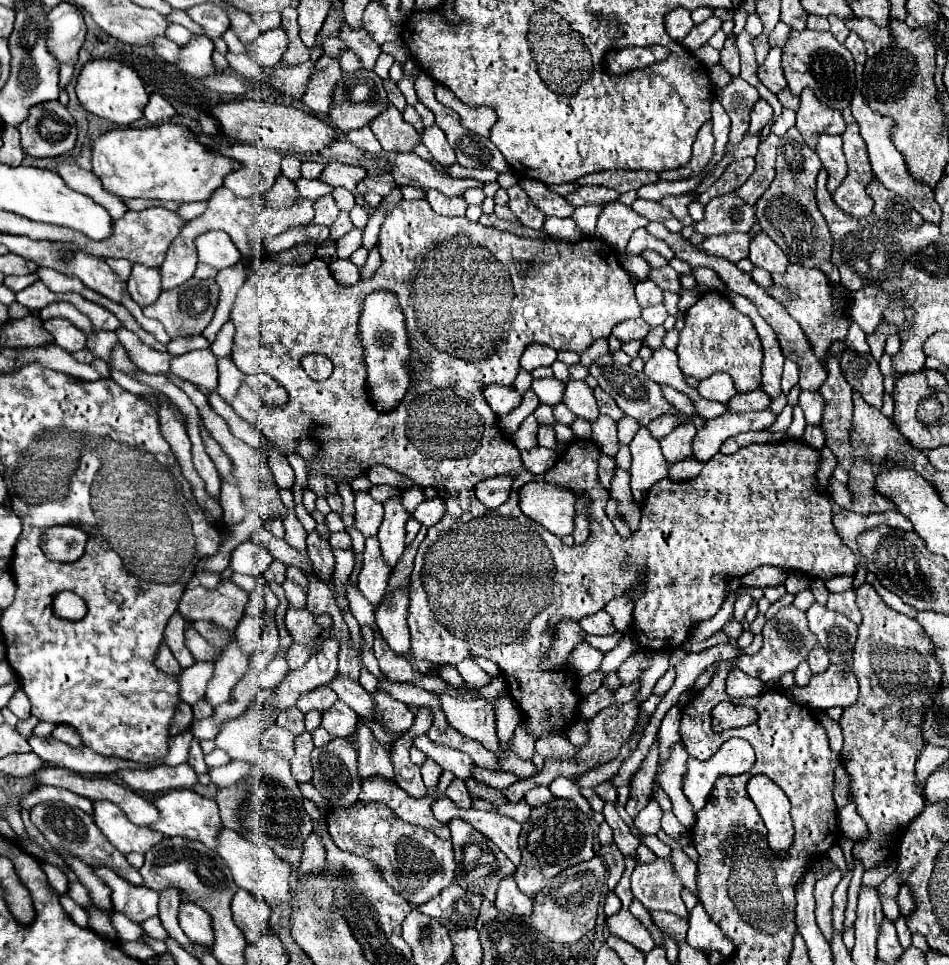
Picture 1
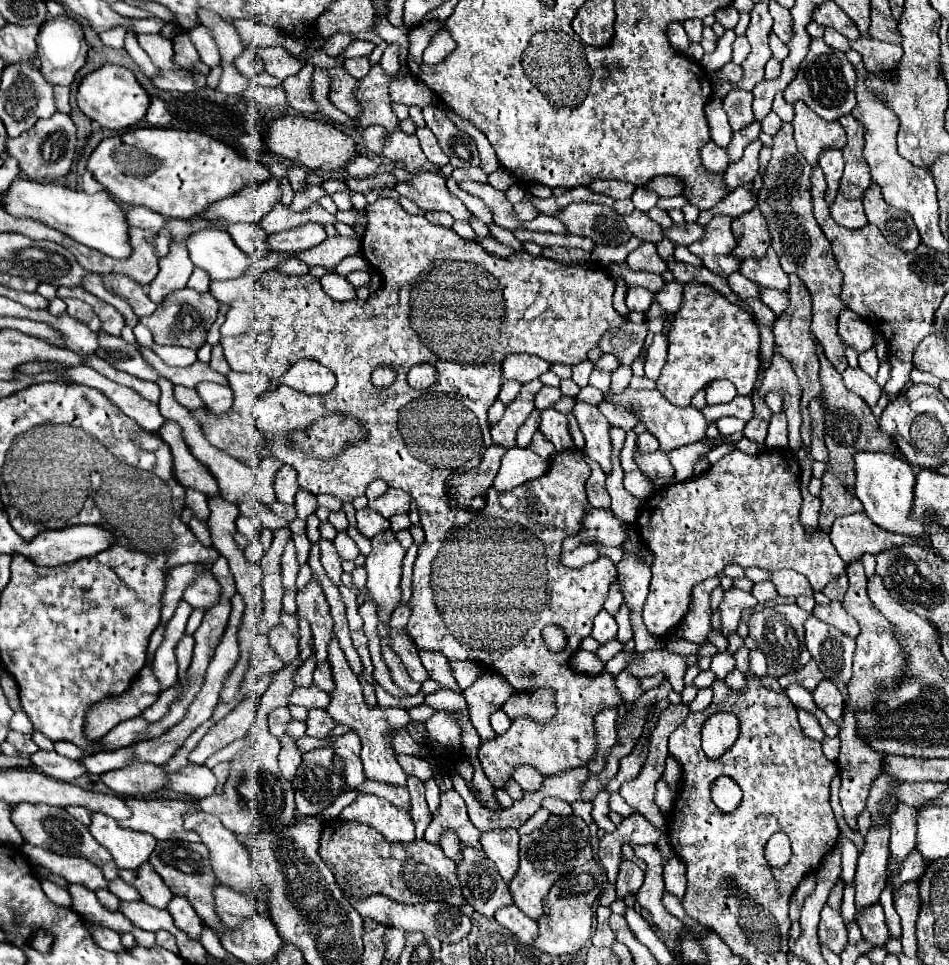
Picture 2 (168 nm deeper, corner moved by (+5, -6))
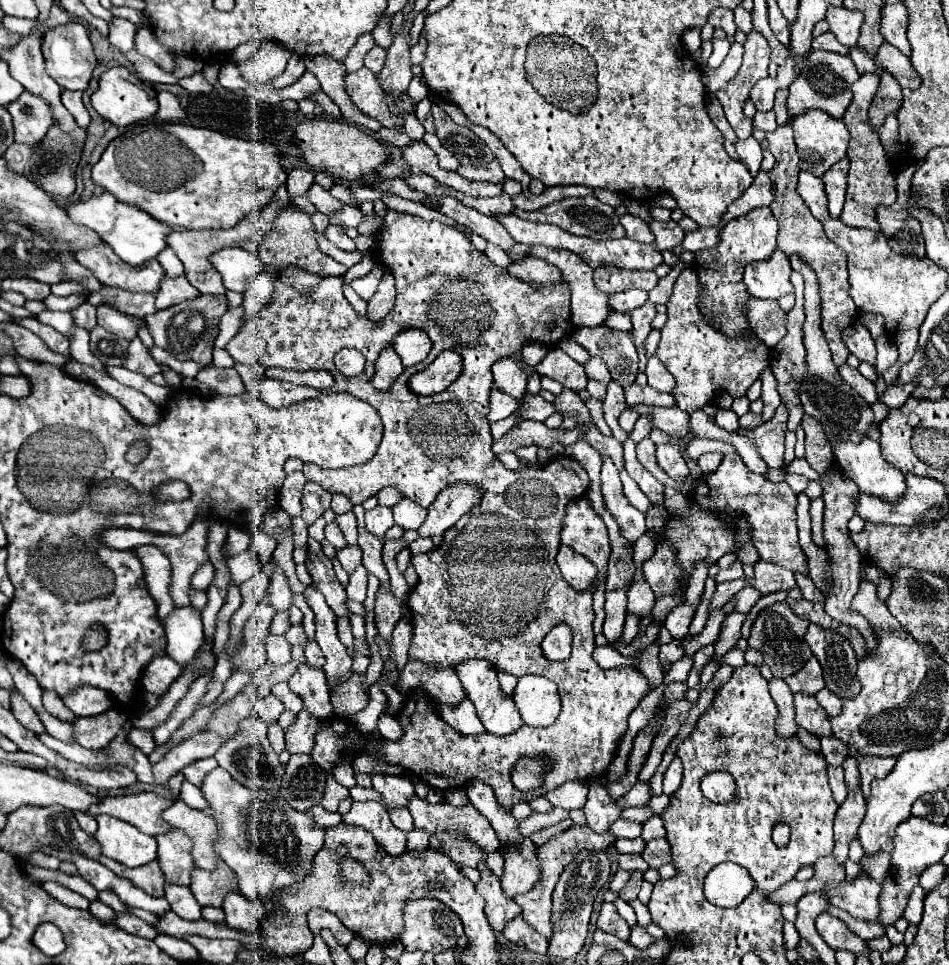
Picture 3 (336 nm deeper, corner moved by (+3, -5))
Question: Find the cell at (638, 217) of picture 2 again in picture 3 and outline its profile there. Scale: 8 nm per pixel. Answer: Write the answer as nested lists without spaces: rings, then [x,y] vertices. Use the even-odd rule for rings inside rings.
[[[631,213],[621,215],[621,225],[625,227],[629,239],[635,239],[635,241],[641,241],[641,243],[653,243],[655,241],[655,235],[649,229],[649,223],[645,223],[643,219],[639,219]]]

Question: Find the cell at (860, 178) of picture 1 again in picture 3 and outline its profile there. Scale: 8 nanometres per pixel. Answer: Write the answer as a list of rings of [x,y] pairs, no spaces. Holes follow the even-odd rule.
[[[863,75],[857,83],[853,83],[853,103],[843,115],[843,121],[851,133],[847,157],[851,161],[849,169],[849,185],[847,185],[847,201],[843,205],[841,221],[849,227],[865,227],[865,229],[879,229],[879,223],[875,219],[875,207],[877,205],[893,205],[897,199],[895,193],[895,175],[891,171],[891,165],[885,157],[885,149],[879,143],[879,135],[875,127],[869,121],[869,105],[877,93],[879,79],[875,75]]]

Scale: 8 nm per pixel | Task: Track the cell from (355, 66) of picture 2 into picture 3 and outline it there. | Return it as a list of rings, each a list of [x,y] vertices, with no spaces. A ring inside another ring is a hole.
[[[373,47],[373,49],[365,55],[365,67],[367,67],[369,71],[373,71],[373,73],[381,71],[381,67],[383,67],[383,63],[385,63],[385,55],[387,55],[387,51],[385,51],[383,47]]]

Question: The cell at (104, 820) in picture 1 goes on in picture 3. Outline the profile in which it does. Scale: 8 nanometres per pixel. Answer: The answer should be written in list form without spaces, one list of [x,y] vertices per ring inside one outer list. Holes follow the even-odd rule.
[[[97,815],[97,823],[99,829],[95,833],[95,839],[101,843],[105,857],[111,857],[127,867],[137,867],[133,863],[145,865],[155,859],[155,837],[149,837],[137,827],[109,815]]]

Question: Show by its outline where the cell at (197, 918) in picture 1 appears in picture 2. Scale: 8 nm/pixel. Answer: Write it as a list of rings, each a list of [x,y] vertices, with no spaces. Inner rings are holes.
[[[179,896],[171,898],[171,904],[167,906],[169,914],[175,920],[175,926],[181,928],[183,932],[187,932],[191,938],[199,938],[201,930],[203,930],[203,922],[197,916],[197,912],[191,908],[189,900],[183,900]]]

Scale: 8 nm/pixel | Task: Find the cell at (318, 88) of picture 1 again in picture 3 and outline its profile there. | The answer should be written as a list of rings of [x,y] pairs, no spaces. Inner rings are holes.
[[[365,67],[345,75],[345,91],[363,115],[377,119],[383,127],[395,127],[397,123],[403,123],[401,115],[405,111],[415,111],[415,105],[407,95],[403,95],[401,99],[385,95],[381,91],[381,85],[377,83],[377,77]]]

